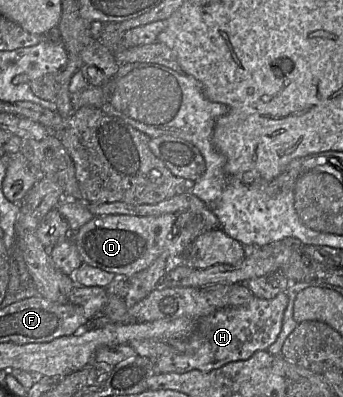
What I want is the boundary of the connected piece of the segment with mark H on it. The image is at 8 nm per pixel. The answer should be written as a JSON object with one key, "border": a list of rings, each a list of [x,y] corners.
{"border":[[[286,290],[272,299],[253,297],[247,304],[219,308],[197,319],[193,332],[184,338],[135,339],[129,344],[137,355],[152,360],[155,373],[182,373],[220,368],[230,362],[247,360],[257,351],[267,350],[274,344],[282,330],[289,301]]]}

